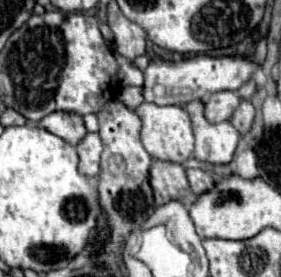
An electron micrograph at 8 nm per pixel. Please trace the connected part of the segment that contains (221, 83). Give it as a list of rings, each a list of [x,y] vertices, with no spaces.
[[[197,55],[197,57],[183,59],[179,63],[151,59],[145,69],[143,97],[145,101],[155,105],[181,105],[181,103],[189,103],[191,99],[205,99],[207,95],[225,91],[225,89],[237,91],[243,85],[243,81],[247,83],[259,67],[261,67],[259,63],[241,55],[235,55],[235,57]]]

